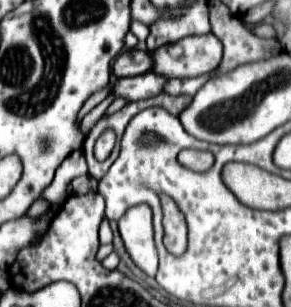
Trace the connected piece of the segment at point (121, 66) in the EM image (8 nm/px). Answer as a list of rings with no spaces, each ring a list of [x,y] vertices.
[[[126,50],[122,52],[116,62],[114,62],[114,74],[118,78],[126,78],[126,76],[138,76],[138,74],[146,74],[150,72],[154,66],[152,54],[148,50]]]

